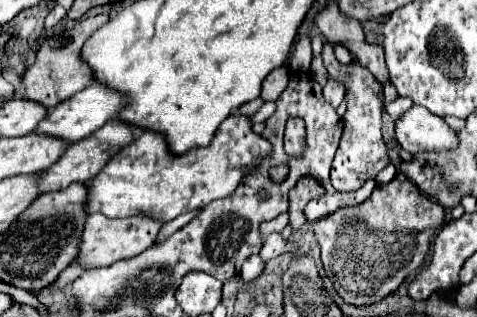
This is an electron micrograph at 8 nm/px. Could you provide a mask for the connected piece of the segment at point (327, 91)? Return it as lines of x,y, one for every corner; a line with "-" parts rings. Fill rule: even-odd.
329,78
322,89
323,96
334,109
340,105
345,95
345,87
342,82

